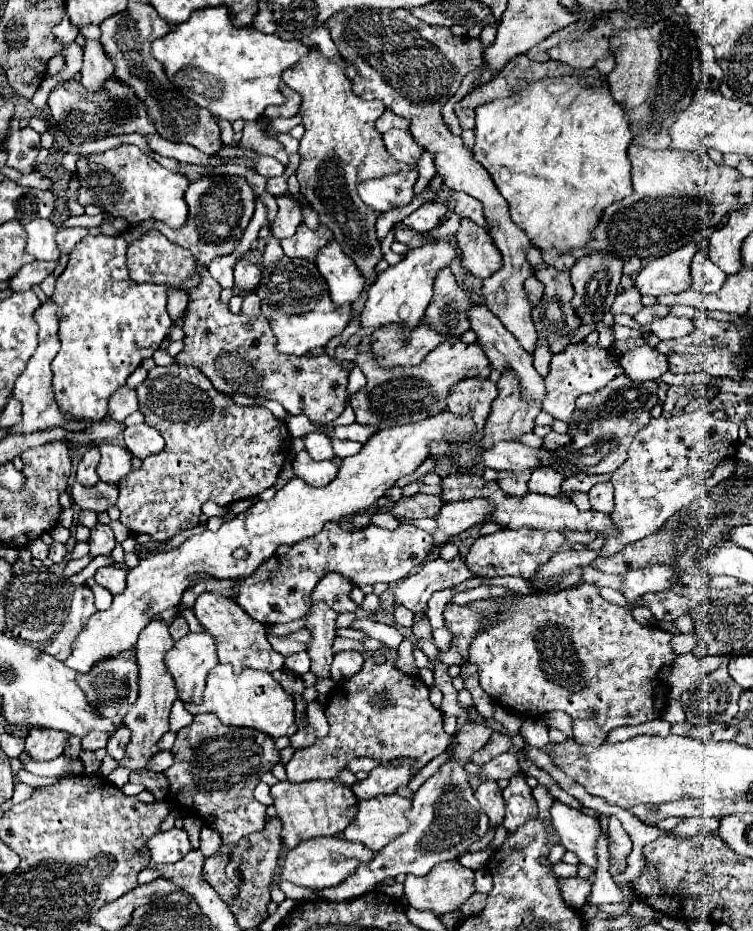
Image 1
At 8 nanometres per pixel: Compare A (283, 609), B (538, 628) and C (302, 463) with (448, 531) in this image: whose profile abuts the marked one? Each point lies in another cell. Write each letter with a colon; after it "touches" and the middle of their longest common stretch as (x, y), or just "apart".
A: touches (432, 542)
B: apart
C: apart

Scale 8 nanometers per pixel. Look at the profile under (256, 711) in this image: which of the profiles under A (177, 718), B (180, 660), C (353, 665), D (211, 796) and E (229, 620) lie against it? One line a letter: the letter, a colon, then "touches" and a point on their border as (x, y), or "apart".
A: touches (186, 710)
B: touches (203, 689)
C: apart
D: touches (235, 726)
E: touches (244, 667)

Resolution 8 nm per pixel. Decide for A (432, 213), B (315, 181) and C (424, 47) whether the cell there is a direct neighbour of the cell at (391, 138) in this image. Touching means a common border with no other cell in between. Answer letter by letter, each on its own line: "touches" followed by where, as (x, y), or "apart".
A: apart
B: touches (393, 155)
C: touches (415, 139)

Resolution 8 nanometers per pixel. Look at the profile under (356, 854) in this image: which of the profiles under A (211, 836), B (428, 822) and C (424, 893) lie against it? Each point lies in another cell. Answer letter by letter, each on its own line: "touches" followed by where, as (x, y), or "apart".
A: apart
B: touches (348, 875)
C: apart

